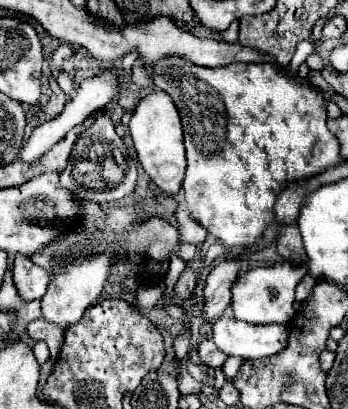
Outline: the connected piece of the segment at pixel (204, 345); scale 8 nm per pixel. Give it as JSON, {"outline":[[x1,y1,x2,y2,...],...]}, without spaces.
{"outline":[[204,339,198,347,198,355,200,355,200,363,208,365,208,367,222,367,224,361,228,359,226,355,222,355,212,339]]}

